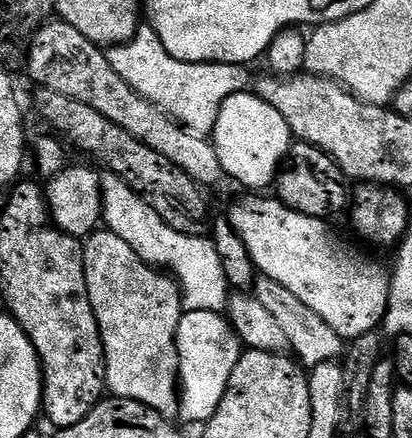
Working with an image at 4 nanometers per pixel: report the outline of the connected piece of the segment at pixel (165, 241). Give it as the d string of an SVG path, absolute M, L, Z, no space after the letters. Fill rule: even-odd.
M103 173L101 179L105 227L120 236L150 266L169 273L174 272L178 276L185 311L223 313L229 302L230 287L214 242L209 237L190 237L170 228L152 208L144 204L142 198L128 188L126 182L119 180L114 174Z

